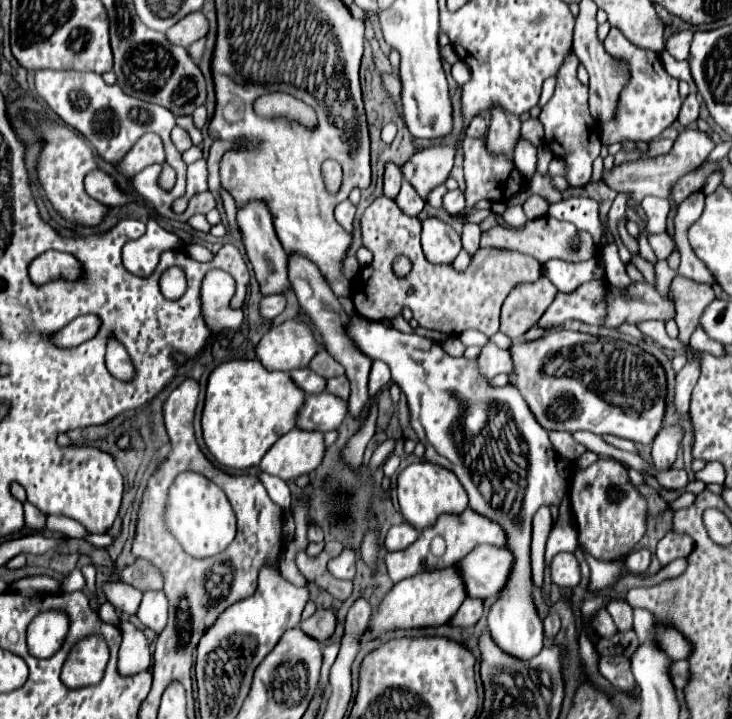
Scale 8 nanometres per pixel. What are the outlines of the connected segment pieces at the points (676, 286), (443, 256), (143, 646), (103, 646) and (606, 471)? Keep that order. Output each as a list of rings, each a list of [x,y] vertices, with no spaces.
[[[674,277],[672,297],[676,303],[676,323],[680,329],[678,339],[686,345],[692,331],[700,323],[702,311],[714,301],[714,291],[706,283],[697,283],[686,277]]]
[[[426,219],[422,223],[422,249],[430,263],[452,263],[460,249],[460,235],[440,219]]]
[[[129,621],[119,625],[122,641],[118,652],[117,669],[120,675],[136,675],[151,667],[152,657],[150,644],[144,633]]]
[[[90,635],[78,641],[62,667],[62,683],[70,689],[98,683],[109,660],[109,648],[100,635]]]
[[[600,457],[584,471],[576,471],[570,485],[570,505],[578,523],[580,547],[598,561],[612,561],[626,555],[642,539],[646,527],[640,527],[640,493],[630,483],[628,471],[620,461]]]

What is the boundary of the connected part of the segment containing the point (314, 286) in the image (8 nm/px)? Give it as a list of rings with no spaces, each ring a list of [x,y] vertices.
[[[292,255],[290,263],[288,263],[288,273],[290,273],[294,293],[298,297],[300,309],[304,313],[308,313],[308,317],[316,325],[318,333],[324,339],[324,347],[328,349],[328,353],[332,353],[332,357],[338,359],[338,363],[344,365],[346,377],[350,381],[348,407],[350,407],[352,415],[360,415],[360,411],[368,403],[368,373],[370,373],[372,361],[366,355],[360,355],[360,351],[356,351],[356,347],[352,347],[352,339],[348,339],[348,335],[344,335],[344,323],[348,323],[348,319],[352,319],[352,317],[342,309],[338,297],[332,293],[332,289],[328,287],[328,283],[324,281],[324,277],[320,275],[318,267],[312,261],[308,261],[306,257]]]

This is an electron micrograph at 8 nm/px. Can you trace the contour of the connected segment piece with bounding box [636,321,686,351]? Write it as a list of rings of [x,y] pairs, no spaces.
[[[642,321],[636,325],[644,335],[650,335],[654,341],[658,341],[662,347],[666,349],[678,349],[678,351],[686,351],[686,347],[678,341],[678,339],[670,339],[664,331],[662,321]]]

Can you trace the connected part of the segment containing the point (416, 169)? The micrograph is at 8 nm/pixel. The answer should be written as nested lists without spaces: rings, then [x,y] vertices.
[[[442,145],[442,147],[428,147],[416,151],[404,165],[402,173],[406,181],[418,191],[422,199],[426,199],[428,191],[436,185],[444,183],[450,175],[454,163],[456,147]]]

